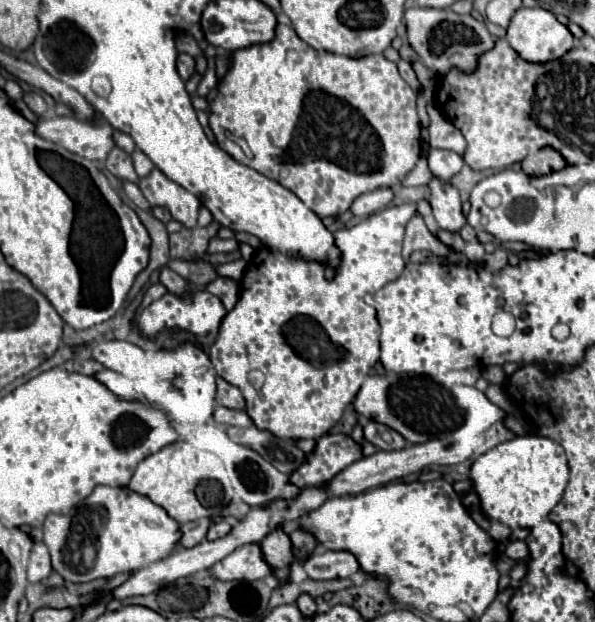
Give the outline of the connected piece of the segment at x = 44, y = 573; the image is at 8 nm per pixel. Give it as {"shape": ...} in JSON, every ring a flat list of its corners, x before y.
{"shape":[[35,542,33,550,31,550,31,558,29,558,27,578,31,582,41,582,41,580,47,580,51,572,53,572,53,568,51,568,51,558,49,558,47,546,43,542]]}

